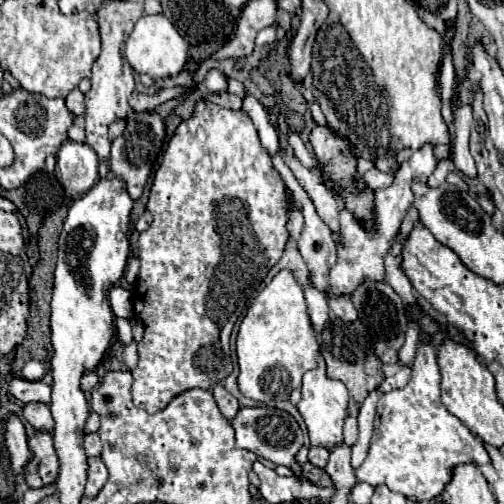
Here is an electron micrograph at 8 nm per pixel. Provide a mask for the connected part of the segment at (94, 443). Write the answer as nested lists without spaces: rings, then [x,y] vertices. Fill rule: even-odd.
[[[86,434],[84,436],[84,450],[86,450],[88,456],[100,456],[102,444],[100,444],[98,434]]]

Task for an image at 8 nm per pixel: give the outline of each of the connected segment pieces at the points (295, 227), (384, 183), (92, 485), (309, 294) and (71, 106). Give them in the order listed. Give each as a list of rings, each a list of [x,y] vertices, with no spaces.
[[[290,208],[290,218],[288,218],[288,232],[290,232],[290,238],[296,240],[300,236],[300,230],[304,226],[304,220],[302,220],[302,214],[300,210],[292,210]]]
[[[370,168],[366,174],[364,174],[364,182],[372,188],[372,190],[380,190],[380,188],[388,188],[390,184],[392,184],[392,174],[384,174],[384,172],[380,172],[380,170],[376,170],[376,168]]]
[[[88,458],[88,482],[86,496],[96,496],[108,480],[108,470],[100,458]]]
[[[312,284],[306,286],[304,294],[306,294],[306,304],[308,304],[310,318],[312,318],[312,326],[314,326],[316,332],[320,332],[330,320],[330,310],[328,310],[326,298]]]
[[[76,88],[66,96],[66,108],[68,112],[72,112],[76,118],[84,116],[84,94]]]

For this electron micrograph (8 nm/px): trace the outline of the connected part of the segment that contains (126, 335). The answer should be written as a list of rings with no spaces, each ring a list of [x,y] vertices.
[[[116,318],[116,336],[122,344],[130,344],[132,342],[132,326],[130,320],[126,318]]]

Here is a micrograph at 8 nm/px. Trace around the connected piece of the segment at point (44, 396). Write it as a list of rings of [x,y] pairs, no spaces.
[[[8,374],[6,376],[6,386],[8,386],[8,392],[18,398],[20,402],[44,402],[44,404],[50,404],[50,386],[44,384],[42,380],[38,382],[30,382],[30,380],[24,380],[24,378],[18,378],[14,374]]]

